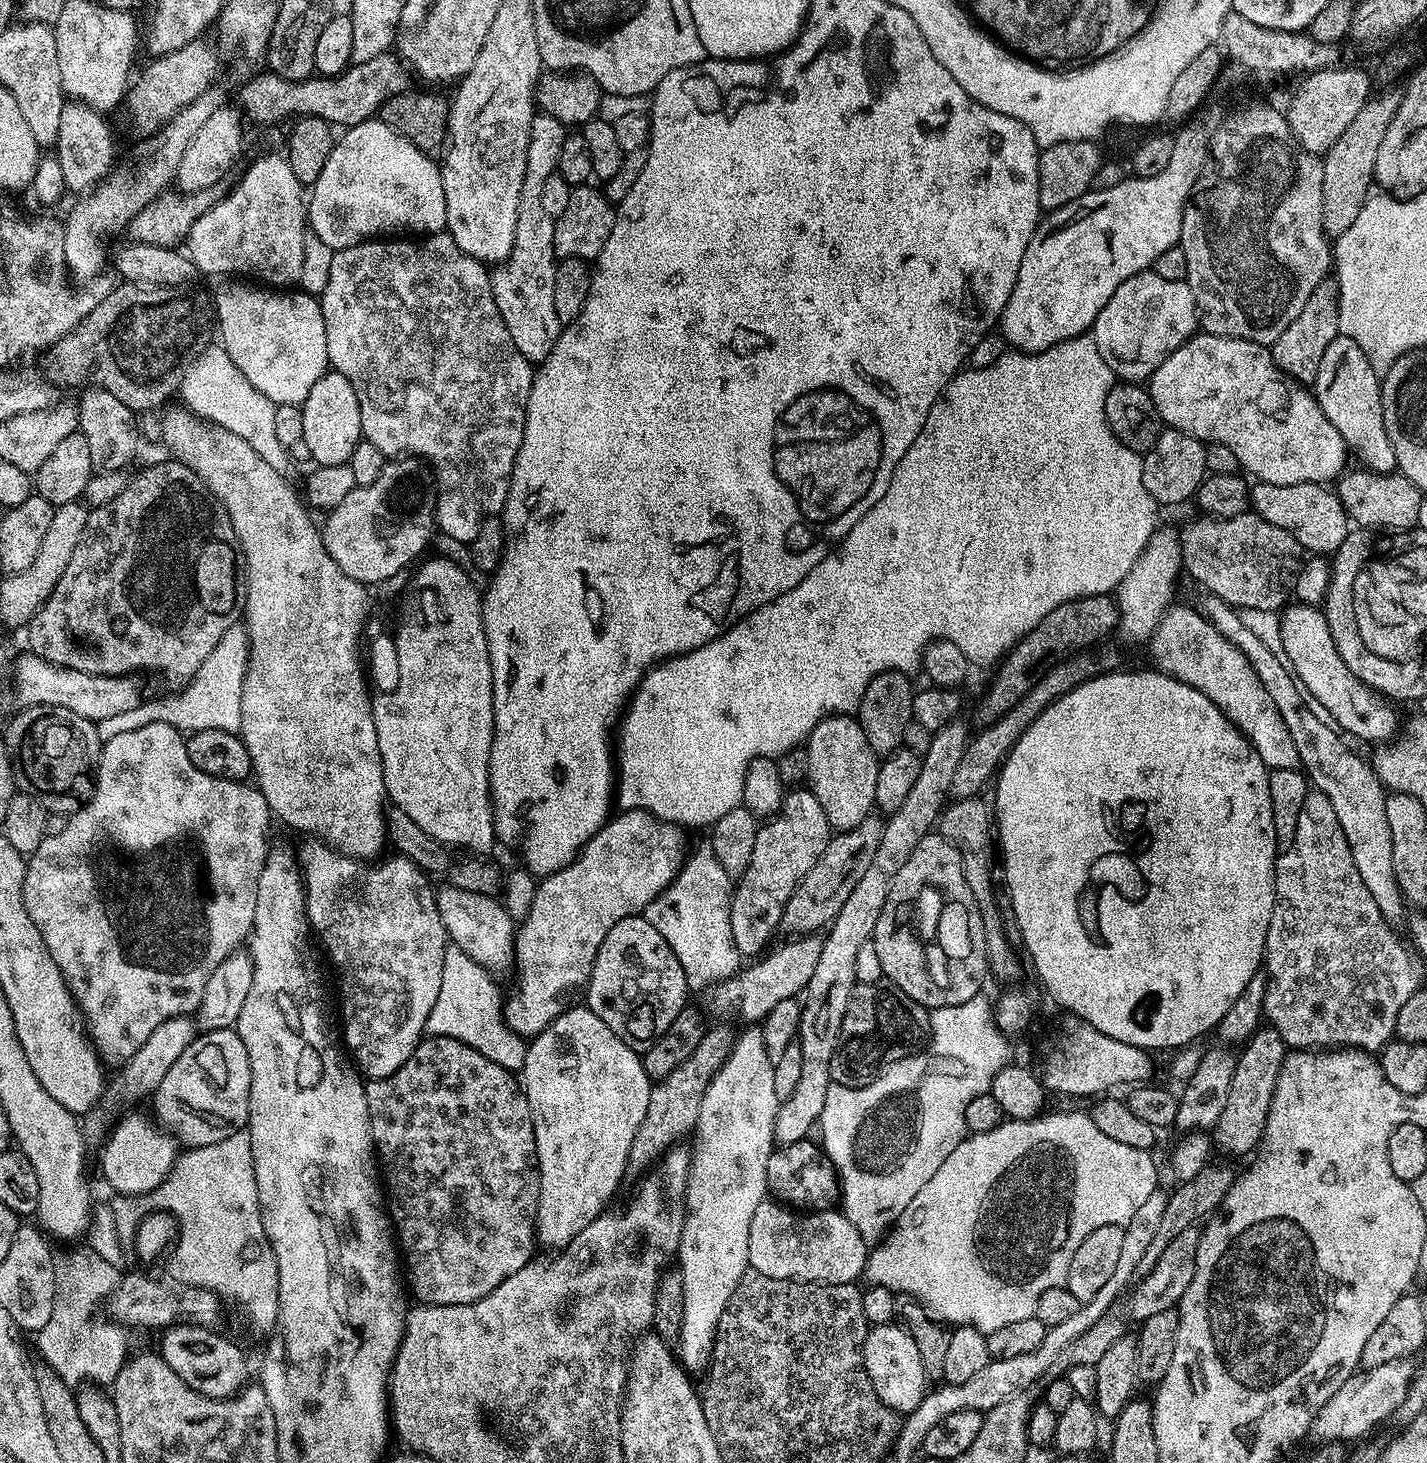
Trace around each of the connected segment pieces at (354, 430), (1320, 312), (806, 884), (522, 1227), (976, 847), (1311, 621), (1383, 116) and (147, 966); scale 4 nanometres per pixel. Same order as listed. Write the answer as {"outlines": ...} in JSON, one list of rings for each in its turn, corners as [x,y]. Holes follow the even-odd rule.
{"outlines":[[[[335,370],[325,372],[318,382],[314,382],[314,386],[310,386],[310,394],[306,394],[302,407],[302,444],[308,447],[309,454],[316,459],[315,463],[347,464],[354,454],[354,446],[362,439],[362,414],[358,394],[354,386],[350,386],[350,378]]],[[[1327,278],[1310,294],[1302,314],[1271,344],[1272,361],[1287,379],[1301,386],[1315,385],[1318,366],[1322,366],[1322,354],[1326,354],[1326,346],[1334,342],[1339,330],[1336,282],[1335,279]]],[[[870,814],[859,823],[858,827],[839,831],[829,839],[822,857],[796,885],[782,914],[778,917],[782,931],[796,932],[792,934],[815,933],[821,927],[820,915],[824,904],[845,904],[850,890],[857,885],[859,878],[870,866],[878,842],[881,840],[884,825],[881,815]]],[[[429,1035],[421,1039],[410,1058],[398,1066],[384,1080],[368,1080],[364,1085],[364,1097],[370,1118],[370,1130],[374,1151],[382,1169],[382,1180],[386,1185],[386,1204],[390,1209],[390,1220],[394,1225],[394,1236],[402,1253],[402,1264],[406,1269],[406,1284],[417,1296],[421,1305],[426,1304],[473,1304],[494,1291],[503,1280],[510,1278],[522,1266],[533,1259],[532,1244],[536,1234],[536,1197],[538,1173],[536,1170],[536,1143],[532,1111],[526,1102],[523,1087],[513,1073],[506,1071],[498,1062],[490,1062],[478,1050],[458,1042],[454,1038]]],[[[959,797],[952,801],[941,811],[938,821],[939,833],[953,838],[963,860],[963,874],[967,878],[968,886],[972,889],[973,903],[980,907],[980,916],[984,919],[984,936],[982,932],[982,948],[988,951],[986,964],[992,967],[992,972],[1000,980],[1012,980],[1020,972],[1020,960],[1000,925],[1000,912],[996,909],[996,898],[992,886],[992,878],[988,867],[992,858],[996,856],[994,847],[994,824],[991,811],[980,800],[981,797]],[[992,832],[992,834],[991,834]]],[[[1291,604],[1283,609],[1280,616],[1280,645],[1291,671],[1298,677],[1307,695],[1315,703],[1330,710],[1333,721],[1348,736],[1350,734],[1360,740],[1376,740],[1375,742],[1391,741],[1402,728],[1402,719],[1396,713],[1397,705],[1387,696],[1373,692],[1357,676],[1350,674],[1334,646],[1328,620],[1319,607]]],[[[1399,89],[1378,92],[1369,97],[1357,117],[1346,126],[1345,133],[1330,150],[1323,153],[1323,226],[1329,237],[1341,236],[1361,213],[1375,179],[1378,150],[1401,104],[1401,98]]],[[[155,720],[149,724],[142,725],[141,728],[131,726],[125,727],[125,732],[120,732],[117,736],[112,736],[103,741],[100,749],[100,762],[96,766],[94,773],[94,787],[91,796],[87,797],[86,803],[76,812],[71,813],[67,817],[68,820],[64,824],[61,832],[53,831],[51,834],[45,835],[42,843],[36,848],[35,852],[27,857],[26,867],[24,870],[24,905],[30,914],[30,918],[34,922],[34,926],[38,926],[38,930],[42,934],[42,942],[46,942],[46,950],[50,950],[50,958],[54,958],[54,962],[58,966],[58,970],[62,970],[64,981],[68,984],[68,989],[72,992],[77,1004],[80,1005],[80,1011],[84,1013],[86,1021],[86,1031],[92,1037],[92,1042],[96,1046],[96,1051],[100,1053],[105,1061],[118,1060],[125,1062],[131,1058],[133,1054],[144,1043],[146,1038],[150,1037],[155,1029],[167,1019],[175,1016],[183,1016],[192,1014],[199,1009],[200,1001],[203,998],[203,992],[206,990],[208,979],[214,973],[215,967],[227,956],[239,949],[245,943],[246,937],[251,933],[252,923],[254,922],[254,906],[258,898],[258,878],[262,874],[262,866],[266,862],[270,851],[270,843],[268,844],[268,820],[270,821],[270,809],[266,798],[260,792],[260,789],[248,782],[239,780],[223,780],[221,776],[211,776],[202,770],[198,770],[198,766],[194,766],[194,762],[190,762],[190,754],[188,753],[188,741],[185,733],[179,728],[175,728],[172,724],[167,724],[161,720]]]]}

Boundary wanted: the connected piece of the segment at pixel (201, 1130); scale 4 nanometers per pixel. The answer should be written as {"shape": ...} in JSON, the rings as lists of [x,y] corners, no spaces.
{"shape":[[[229,1027],[197,1035],[167,1071],[150,1101],[155,1119],[167,1131],[184,1139],[185,1145],[199,1146],[241,1131],[248,1122],[249,1098],[250,1058],[246,1058],[242,1038]]]}

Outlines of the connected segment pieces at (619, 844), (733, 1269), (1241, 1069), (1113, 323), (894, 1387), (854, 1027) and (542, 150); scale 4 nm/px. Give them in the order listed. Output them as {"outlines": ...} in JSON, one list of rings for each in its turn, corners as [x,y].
{"outlines":[[[[624,810],[619,814],[621,816],[613,815],[600,831],[589,838],[572,863],[537,883],[534,906],[530,906],[526,918],[515,933],[514,968],[516,966],[516,984],[520,987],[520,993],[516,1000],[509,1004],[507,1001],[502,1008],[505,1024],[519,1036],[537,1036],[556,1019],[562,1008],[562,1004],[559,1004],[560,996],[566,995],[571,988],[583,989],[592,977],[592,967],[600,943],[606,938],[610,926],[627,916],[643,913],[684,865],[685,829],[681,825],[657,820],[651,812]]],[[[748,1026],[748,1029],[741,1036],[739,1033],[733,1039],[732,1048],[728,1051],[727,1058],[725,1058],[720,1069],[714,1074],[714,1078],[710,1082],[708,1089],[704,1091],[704,1097],[700,1105],[698,1105],[696,1113],[696,1125],[694,1127],[694,1135],[696,1134],[696,1137],[692,1140],[692,1148],[690,1147],[688,1179],[684,1190],[684,1229],[682,1230],[678,1253],[678,1261],[680,1260],[678,1271],[684,1283],[684,1321],[682,1322],[682,1330],[680,1331],[678,1341],[678,1347],[680,1347],[678,1360],[689,1373],[703,1373],[707,1369],[708,1361],[712,1358],[712,1343],[716,1341],[716,1324],[722,1318],[722,1310],[726,1310],[734,1286],[738,1286],[742,1274],[749,1271],[748,1243],[750,1242],[750,1218],[754,1218],[754,1210],[758,1210],[758,1206],[770,1192],[766,1166],[770,1162],[774,1151],[773,1128],[776,1121],[776,1110],[780,1107],[781,1103],[780,1099],[776,1097],[776,1091],[774,1090],[774,1057],[766,1050],[763,1031],[759,1027]]],[[[1271,1026],[1258,1027],[1240,1049],[1226,1106],[1210,1132],[1211,1143],[1232,1156],[1244,1156],[1259,1145],[1264,1135],[1264,1123],[1268,1117],[1276,1078],[1286,1055],[1283,1038],[1278,1034],[1278,1030]]],[[[1154,270],[1126,278],[1114,290],[1110,302],[1102,306],[1090,329],[1098,354],[1106,358],[1106,366],[1124,382],[1147,381],[1169,352],[1197,332],[1198,305],[1190,286],[1183,280],[1162,278]]],[[[896,1322],[875,1325],[864,1340],[864,1365],[878,1398],[893,1412],[913,1412],[918,1402],[922,1402],[926,1391],[923,1358],[906,1327]]],[[[881,978],[877,984],[857,984],[850,994],[846,1014],[842,1018],[840,1037],[832,1052],[832,1061],[828,1075],[832,1084],[841,1084],[851,1088],[863,1088],[873,1076],[881,1071],[882,1066],[893,1060],[899,1060],[909,1049],[916,1050],[927,1041],[929,1009],[914,1002],[897,984]]],[[[546,111],[532,120],[530,142],[526,150],[526,174],[520,190],[520,213],[514,222],[514,242],[510,254],[491,269],[490,279],[498,314],[514,338],[514,346],[530,362],[542,362],[550,354],[562,331],[554,310],[554,278],[558,257],[554,250],[556,221],[542,206],[542,185],[556,172],[558,154],[566,135],[565,125]]]]}

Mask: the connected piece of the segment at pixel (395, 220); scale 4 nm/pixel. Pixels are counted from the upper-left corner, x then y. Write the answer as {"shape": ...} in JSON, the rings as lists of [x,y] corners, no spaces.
{"shape":[[[369,118],[363,120],[361,124],[353,124],[347,129],[344,137],[337,139],[332,146],[332,153],[326,158],[318,178],[310,186],[310,191],[306,196],[306,224],[310,229],[311,235],[316,236],[325,244],[327,248],[333,250],[345,248],[351,244],[359,244],[362,240],[383,237],[385,234],[396,234],[399,228],[405,228],[408,234],[435,234],[443,231],[446,226],[446,192],[442,190],[442,176],[440,165],[429,153],[423,152],[416,147],[410,140],[406,139],[400,132],[390,127],[386,122],[379,118]]]}

